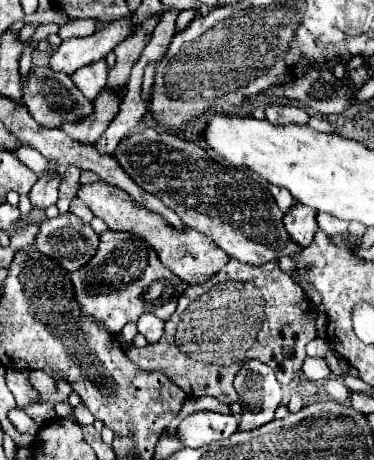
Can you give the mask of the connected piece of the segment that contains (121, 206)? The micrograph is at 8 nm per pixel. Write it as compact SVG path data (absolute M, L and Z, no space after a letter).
M95 182L95 184L81 184L77 198L81 198L91 212L101 218L111 230L129 230L135 232L139 236L143 236L153 248L155 252L159 252L161 262L181 280L185 280L187 284L199 284L205 282L207 278L211 278L215 272L219 272L219 268L223 268L223 264L227 264L229 256L215 246L213 240L207 240L207 236L199 236L199 232L175 232L175 228L171 228L163 216L149 212L147 208L133 204L131 196L127 196L127 192L123 192L121 188L115 188L107 182Z

